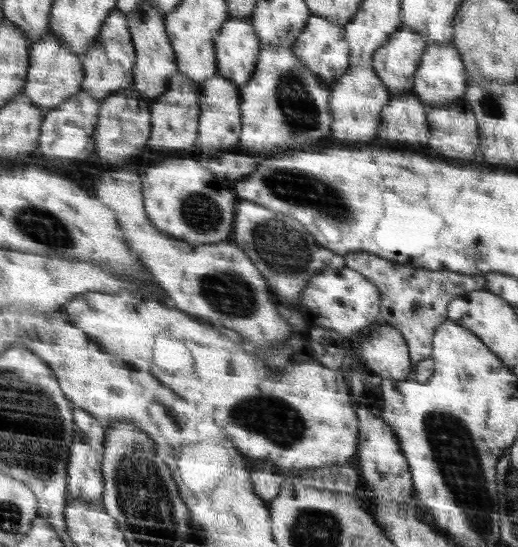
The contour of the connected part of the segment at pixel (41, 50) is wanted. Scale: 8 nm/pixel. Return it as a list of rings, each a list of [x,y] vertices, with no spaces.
[[[50,33],[33,44],[31,71],[24,93],[43,109],[44,115],[48,115],[54,107],[61,106],[83,90],[86,74],[82,55],[69,48],[56,34]]]

